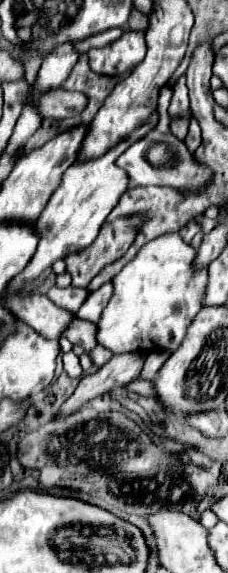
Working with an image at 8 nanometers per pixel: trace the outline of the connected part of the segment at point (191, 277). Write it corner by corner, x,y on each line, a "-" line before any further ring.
165,233
145,243
139,249
139,253
113,277
113,287
115,287
113,297
97,323
99,345
111,349
115,355
129,351
153,351
153,349
175,351
183,343
187,329
195,319
195,315
201,311
205,299
209,273
207,267
195,265
195,257
197,257
197,249
185,243
179,233

